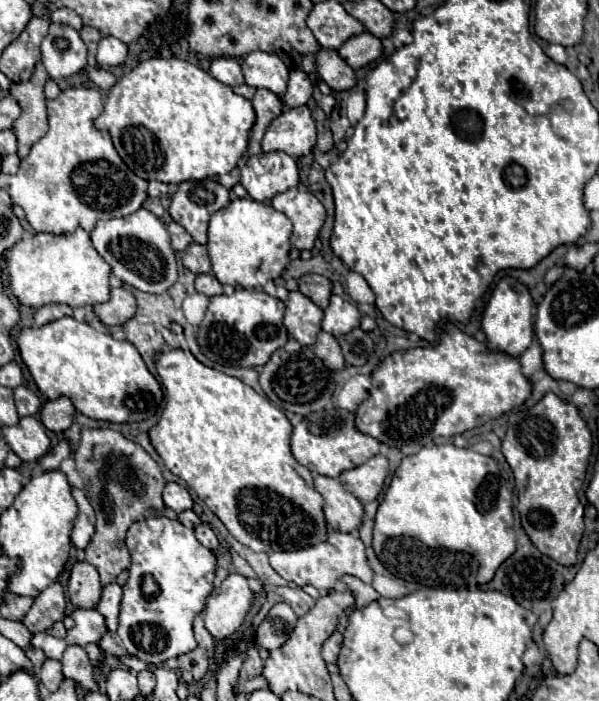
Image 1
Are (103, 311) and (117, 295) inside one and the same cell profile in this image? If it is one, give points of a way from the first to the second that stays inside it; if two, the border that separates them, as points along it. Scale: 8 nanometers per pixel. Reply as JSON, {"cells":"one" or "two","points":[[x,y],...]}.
{"cells":"one","points":[[104,311]]}

